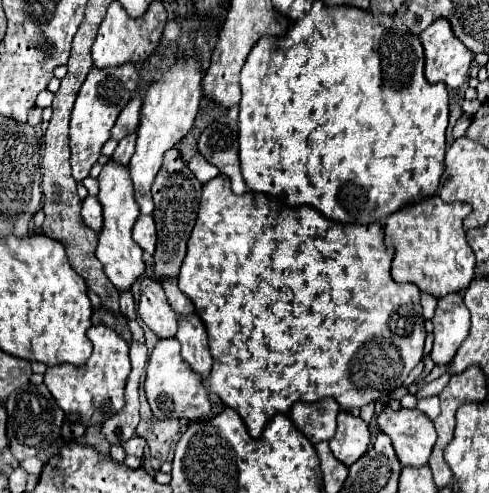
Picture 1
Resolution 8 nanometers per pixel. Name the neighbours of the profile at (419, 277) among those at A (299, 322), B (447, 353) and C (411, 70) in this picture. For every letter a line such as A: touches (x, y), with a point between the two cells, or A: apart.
A: touches (398, 281)
B: touches (450, 293)
C: touches (407, 204)

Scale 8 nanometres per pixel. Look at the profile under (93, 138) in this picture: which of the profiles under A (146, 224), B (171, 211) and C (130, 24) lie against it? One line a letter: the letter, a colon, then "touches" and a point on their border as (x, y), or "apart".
A: apart
B: apart
C: touches (115, 66)

